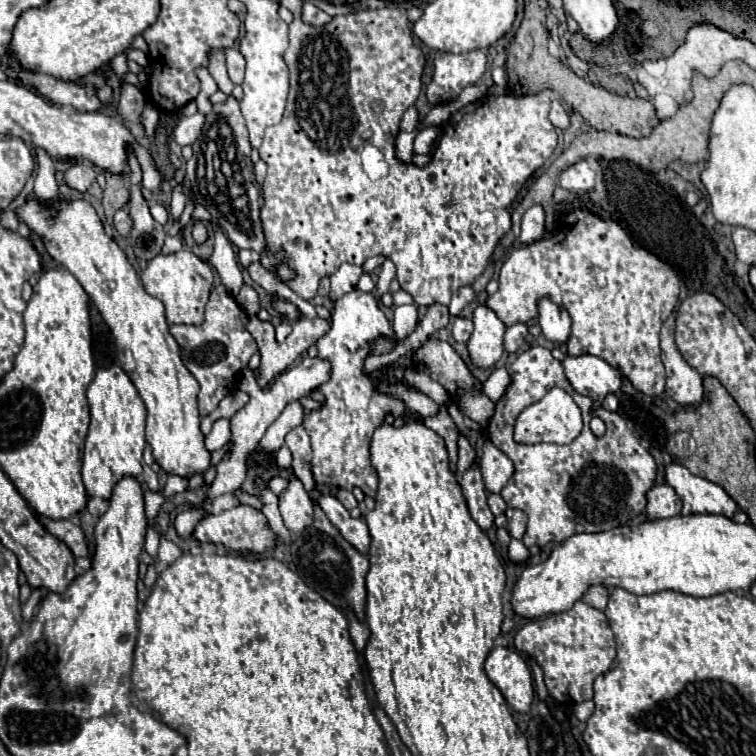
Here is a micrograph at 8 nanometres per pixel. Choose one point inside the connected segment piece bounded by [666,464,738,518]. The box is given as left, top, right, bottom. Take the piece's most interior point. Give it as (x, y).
(700, 496)

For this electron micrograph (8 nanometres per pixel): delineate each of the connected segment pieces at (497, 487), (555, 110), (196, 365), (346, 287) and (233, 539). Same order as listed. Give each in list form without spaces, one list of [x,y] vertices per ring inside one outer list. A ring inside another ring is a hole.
[[[486,440],[480,470],[484,476],[486,490],[500,492],[506,486],[506,482],[510,480],[510,476],[514,474],[514,464],[504,452],[500,452],[490,440]]]
[[[552,100],[552,106],[550,106],[550,114],[548,114],[550,122],[556,126],[556,128],[562,128],[566,130],[570,126],[570,118],[568,118],[568,112],[566,108],[560,104],[560,100]]]
[[[220,284],[210,294],[210,300],[206,304],[206,318],[200,326],[194,326],[194,328],[184,326],[184,324],[170,326],[170,334],[182,348],[186,368],[200,384],[200,394],[198,394],[200,416],[206,416],[218,408],[218,402],[234,388],[238,380],[238,372],[246,368],[248,360],[258,350],[254,338],[246,330],[246,324],[248,324],[246,312]]]
[[[342,264],[332,276],[330,276],[330,300],[342,298],[346,292],[354,290],[358,284],[358,278],[362,276],[362,268],[354,264]]]
[[[236,506],[236,508],[230,508],[230,510],[222,512],[222,514],[218,514],[218,516],[214,516],[214,514],[204,516],[196,524],[192,536],[198,542],[224,544],[230,550],[236,550],[236,552],[252,552],[252,554],[262,554],[264,550],[272,548],[274,542],[276,542],[276,536],[270,530],[268,520],[264,518],[264,514],[260,510],[256,510],[252,506]]]

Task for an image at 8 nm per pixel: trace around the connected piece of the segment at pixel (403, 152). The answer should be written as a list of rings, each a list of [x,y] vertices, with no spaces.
[[[400,132],[396,138],[396,158],[404,164],[412,162],[412,142],[414,142],[414,132]]]

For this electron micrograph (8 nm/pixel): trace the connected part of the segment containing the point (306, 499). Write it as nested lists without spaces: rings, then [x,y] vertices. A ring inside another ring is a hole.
[[[290,474],[286,490],[278,498],[280,498],[280,514],[290,532],[300,534],[306,526],[312,524],[314,520],[312,500],[304,490],[302,482],[294,474]]]

